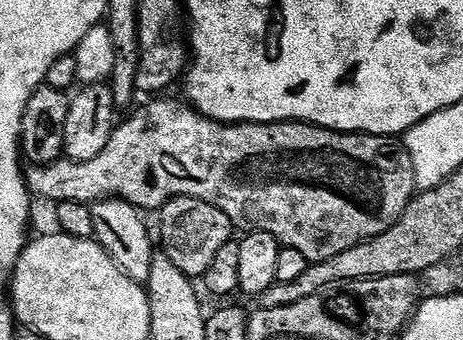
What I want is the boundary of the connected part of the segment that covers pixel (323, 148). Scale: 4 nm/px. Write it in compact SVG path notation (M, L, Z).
M166 99L147 100L150 102L143 109L135 108L129 114L131 117L123 125L122 122L115 124L112 135L104 146L104 151L100 151L100 155L96 155L96 159L91 161L63 159L54 161L51 165L30 165L24 174L26 186L30 189L31 194L35 198L43 197L44 200L51 201L51 203L63 201L64 203L84 203L89 206L96 201L104 201L107 197L116 197L136 206L140 211L161 210L162 206L170 202L173 197L204 199L204 203L212 203L212 207L220 207L220 211L224 211L224 215L228 215L235 230L272 235L279 245L292 251L300 251L300 255L304 255L304 259L308 263L332 259L332 255L340 255L340 251L348 251L348 247L356 247L356 243L367 241L376 235L384 235L384 231L388 231L388 227L392 227L392 223L396 223L396 219L400 219L400 215L404 215L408 203L416 195L412 159L408 155L405 144L393 137L381 137L371 133L341 133L319 125L305 125L303 121L273 121L272 123L248 123L245 121L242 125L225 125L223 121L213 121L210 117L204 116L187 104L185 100L182 100L183 102L162 100Z

